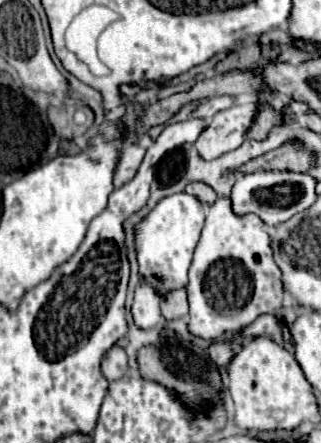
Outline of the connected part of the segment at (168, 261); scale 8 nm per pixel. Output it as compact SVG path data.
M175 193L157 203L157 207L135 227L139 273L145 283L155 287L161 295L171 289L183 289L187 285L187 271L193 259L195 245L205 221L205 205L193 195Z

